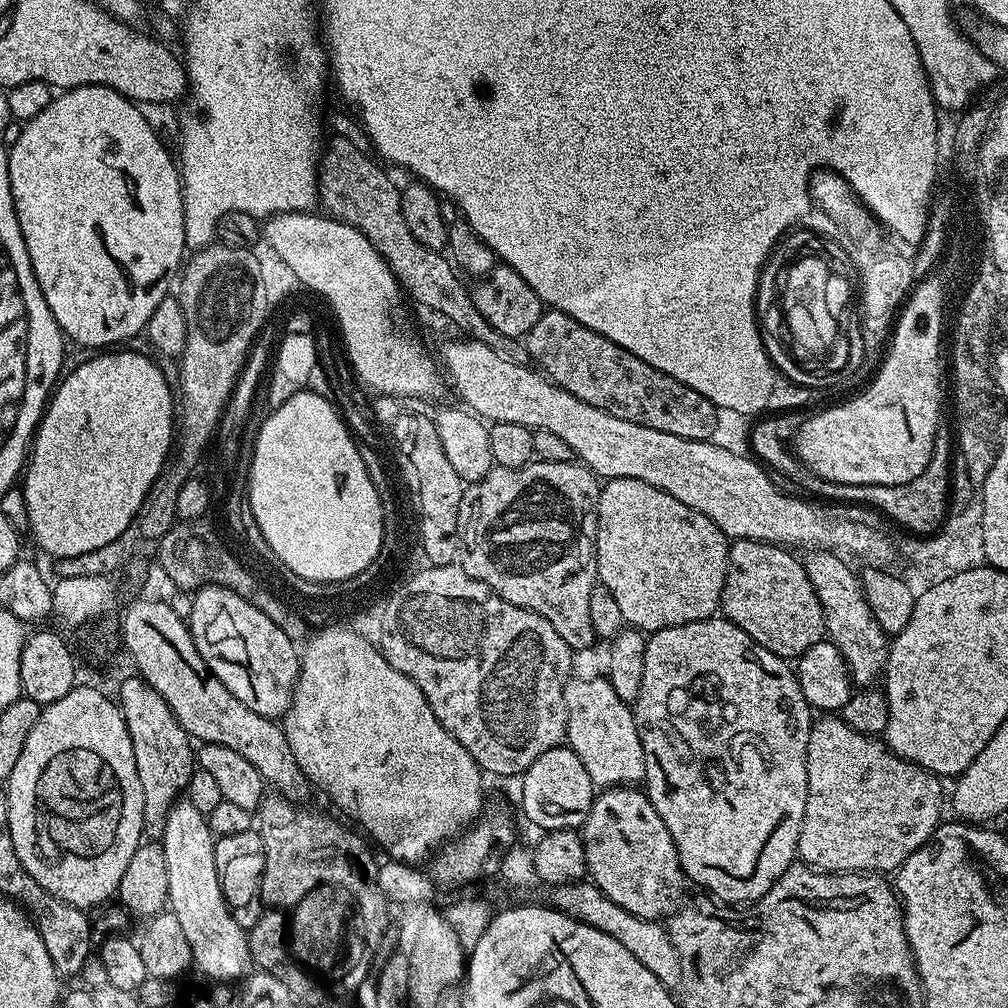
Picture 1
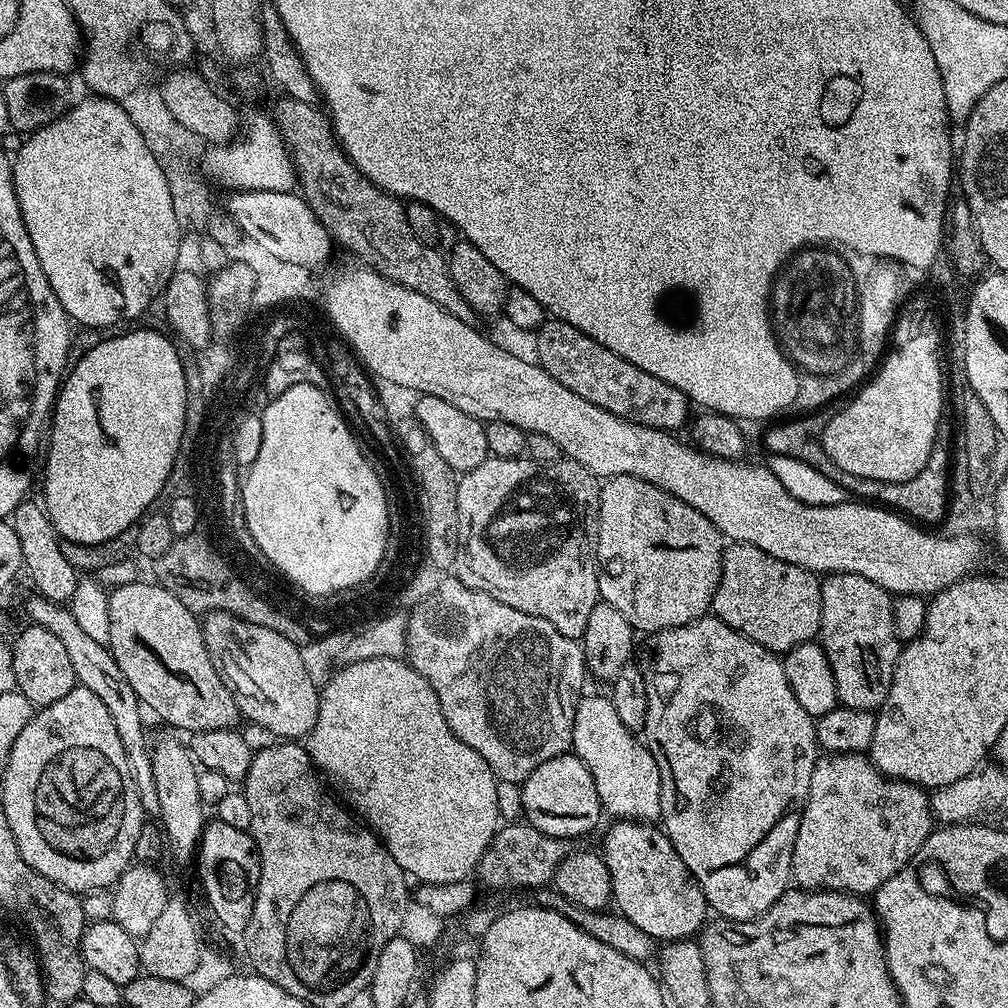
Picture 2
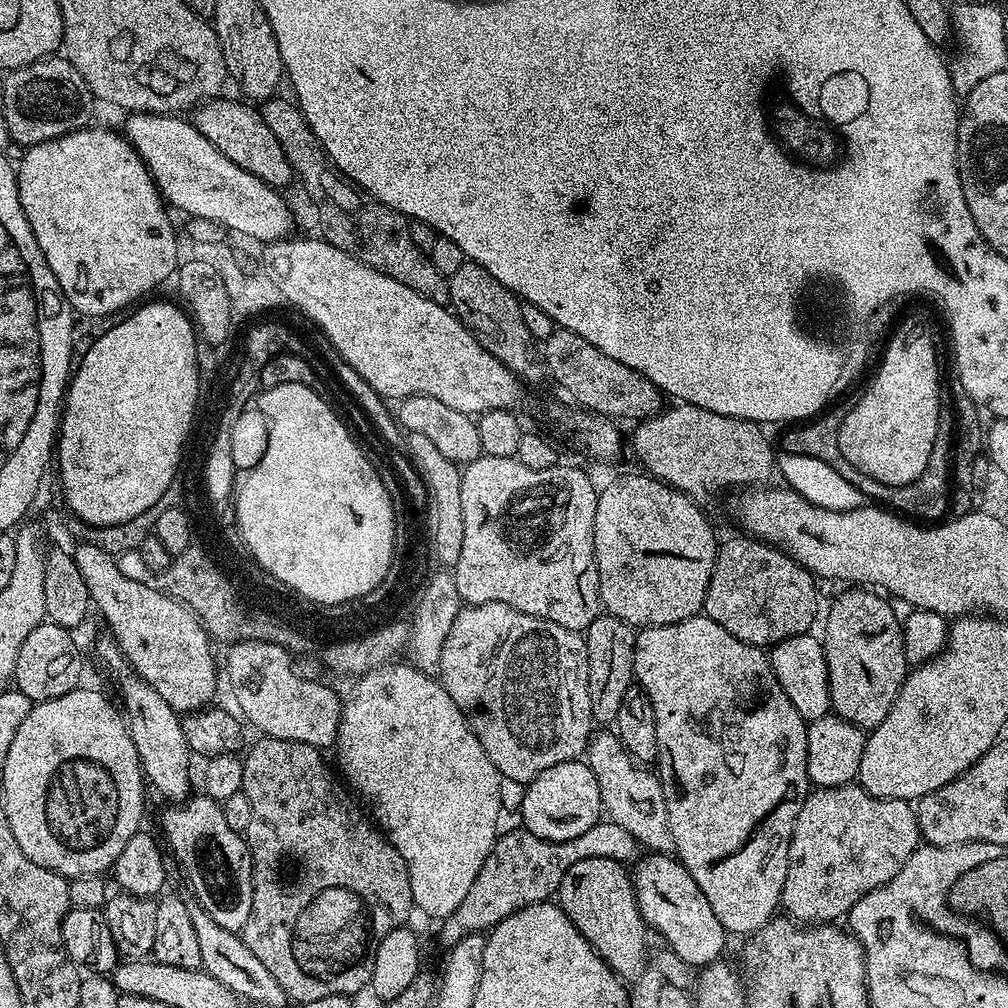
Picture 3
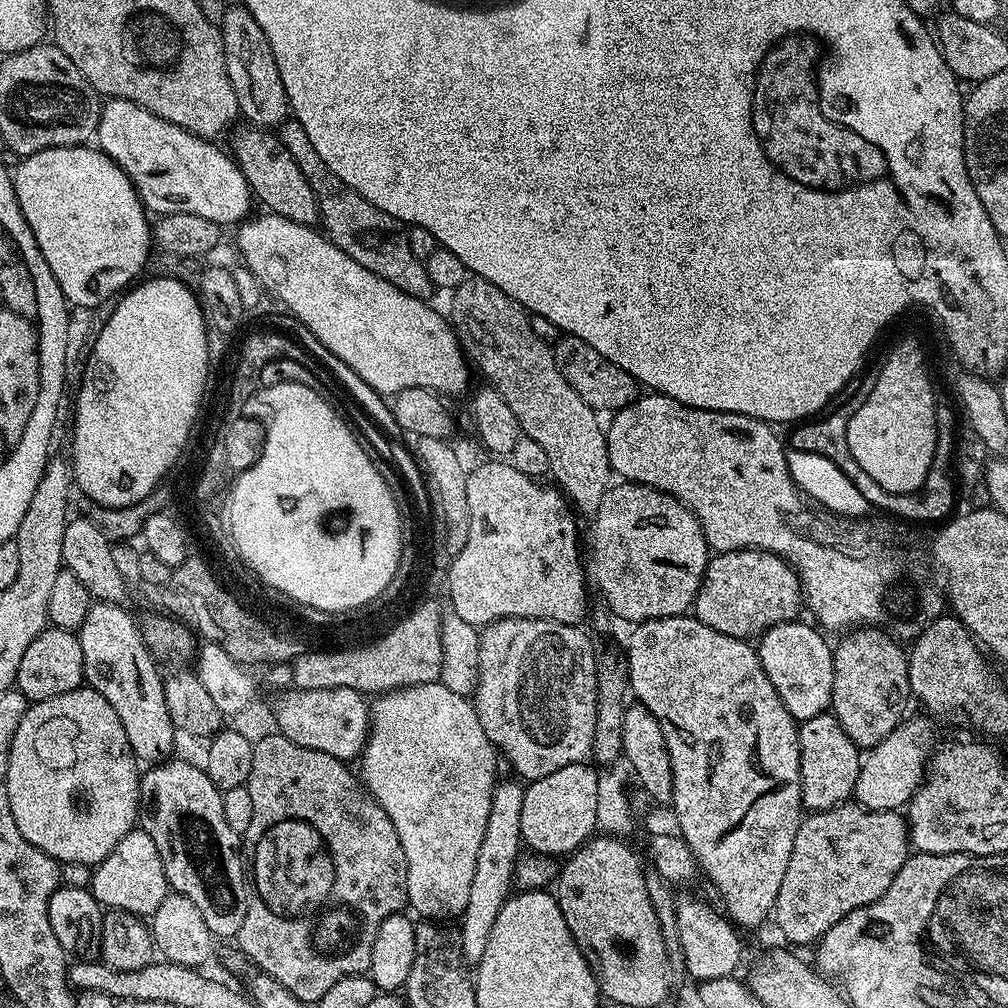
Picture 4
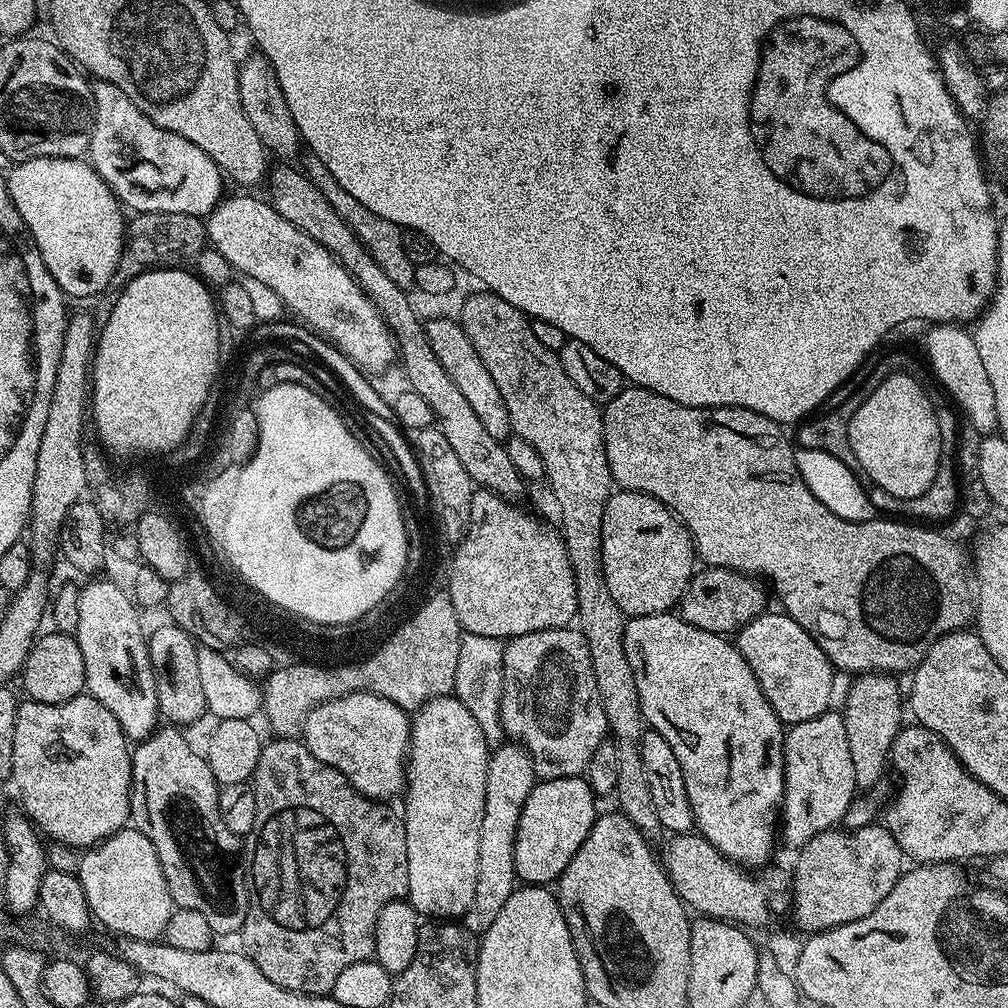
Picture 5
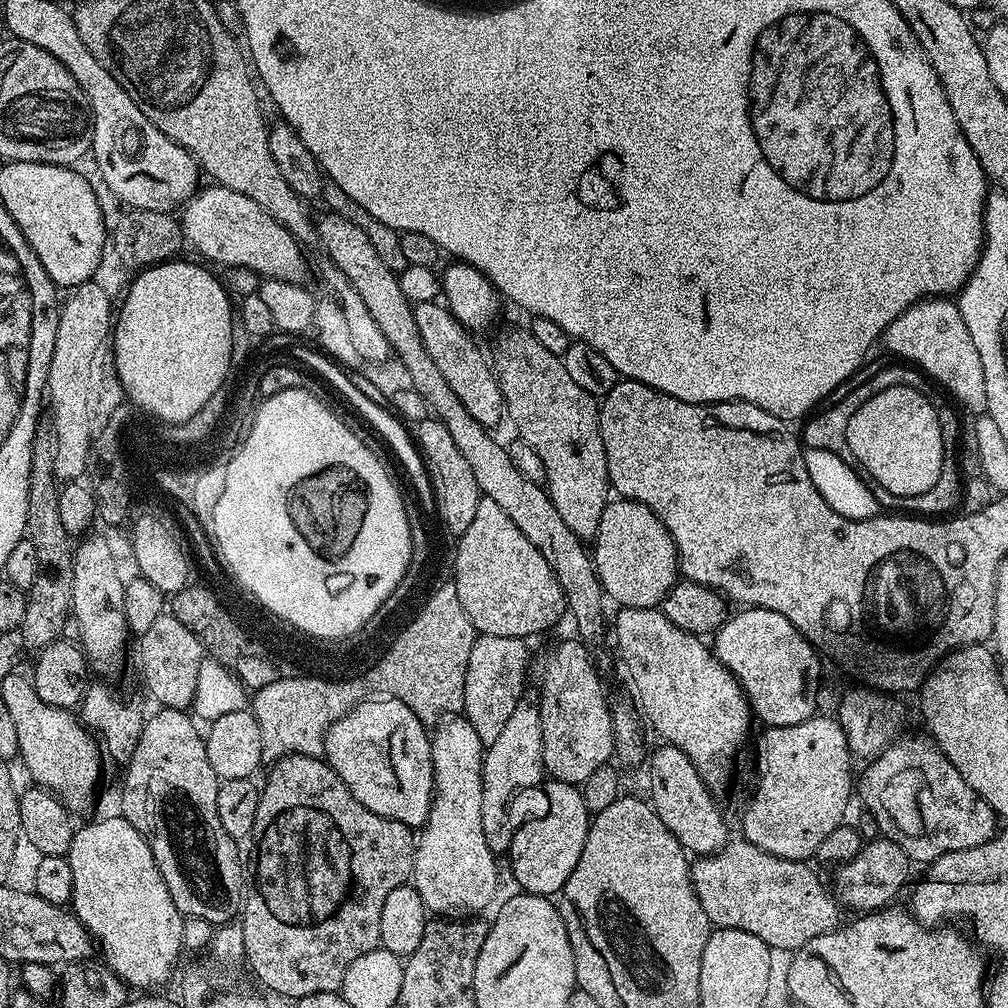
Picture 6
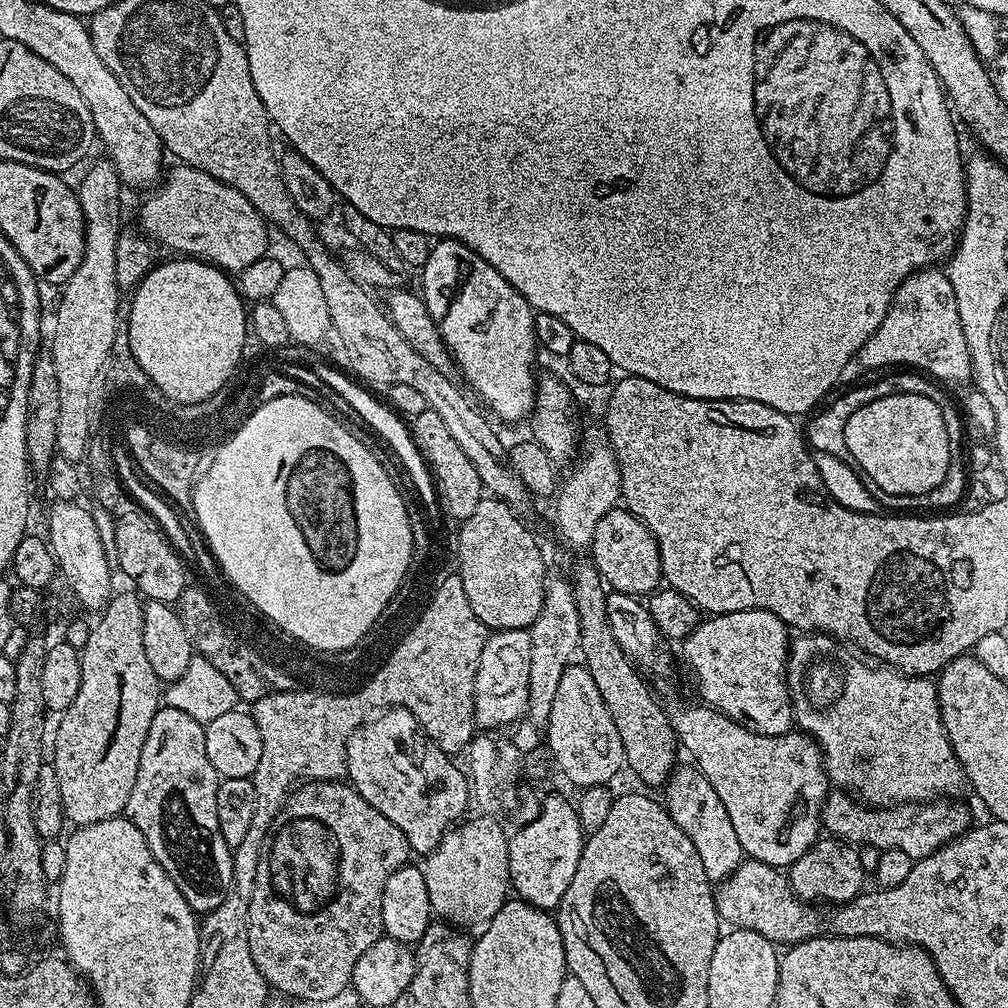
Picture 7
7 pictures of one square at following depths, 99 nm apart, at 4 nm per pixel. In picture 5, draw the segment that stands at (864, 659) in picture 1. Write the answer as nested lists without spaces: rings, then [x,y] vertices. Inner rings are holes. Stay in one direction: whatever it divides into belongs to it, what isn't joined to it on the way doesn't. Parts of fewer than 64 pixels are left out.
[[[863,673],[850,689],[842,707],[846,738],[849,739],[850,758],[853,759],[857,789],[864,790],[877,784],[887,771],[894,738],[902,727],[904,696],[893,675]]]

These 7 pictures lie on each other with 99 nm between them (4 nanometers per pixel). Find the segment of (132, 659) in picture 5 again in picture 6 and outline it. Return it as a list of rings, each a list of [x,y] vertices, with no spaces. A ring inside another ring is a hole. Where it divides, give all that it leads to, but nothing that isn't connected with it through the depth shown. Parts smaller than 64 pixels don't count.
[[[85,535],[72,554],[72,611],[81,631],[79,645],[88,658],[89,669],[97,677],[116,676],[124,668],[124,651],[128,648],[130,633],[122,610],[124,584],[118,578],[114,561],[103,535]]]

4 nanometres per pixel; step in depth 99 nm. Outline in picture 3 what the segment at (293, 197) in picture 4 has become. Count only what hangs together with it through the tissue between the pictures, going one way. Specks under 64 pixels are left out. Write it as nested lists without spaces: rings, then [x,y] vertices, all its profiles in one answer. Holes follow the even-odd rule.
[[[224,99],[203,101],[191,113],[192,125],[196,127],[198,134],[202,134],[202,138],[206,138],[206,142],[210,142],[210,146],[214,146],[214,150],[226,154],[230,162],[242,166],[242,170],[254,174],[272,188],[284,190],[294,180],[294,173],[282,146],[278,146],[278,138],[274,138],[270,126],[266,126],[259,107],[248,102],[239,104],[236,100]]]

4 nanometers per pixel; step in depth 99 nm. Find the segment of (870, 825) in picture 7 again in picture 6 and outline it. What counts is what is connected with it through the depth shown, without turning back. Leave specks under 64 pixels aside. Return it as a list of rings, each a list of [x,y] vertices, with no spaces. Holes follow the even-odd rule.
[[[927,735],[904,736],[891,741],[864,773],[858,776],[858,800],[868,807],[870,815],[876,819],[880,827],[879,835],[886,840],[892,840],[905,854],[909,861],[916,860],[921,866],[927,866],[932,861],[942,858],[942,854],[950,854],[958,850],[970,850],[974,846],[982,846],[995,836],[998,831],[998,817],[995,810],[984,801],[954,770],[950,758],[942,754],[935,740]]]

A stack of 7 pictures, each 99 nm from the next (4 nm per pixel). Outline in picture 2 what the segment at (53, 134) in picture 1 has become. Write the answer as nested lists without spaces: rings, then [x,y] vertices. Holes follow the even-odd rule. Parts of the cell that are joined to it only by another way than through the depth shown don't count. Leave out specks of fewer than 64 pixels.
[[[93,95],[92,100],[77,99],[54,122],[42,126],[37,132],[23,137],[24,145],[17,150],[12,160],[12,185],[18,198],[18,206],[22,214],[22,222],[26,226],[26,234],[30,234],[30,242],[34,242],[34,254],[38,254],[38,262],[42,262],[42,270],[62,306],[66,310],[69,321],[76,320],[85,329],[112,330],[115,324],[123,320],[132,320],[140,316],[152,304],[152,299],[163,293],[165,286],[170,282],[174,274],[175,263],[179,254],[179,244],[182,237],[182,227],[174,216],[173,199],[170,194],[170,186],[167,185],[166,175],[162,172],[162,166],[158,159],[146,146],[146,141],[139,133],[137,126],[130,120],[126,110],[119,100],[110,100],[107,96]]]

